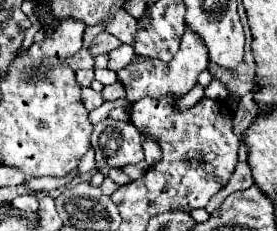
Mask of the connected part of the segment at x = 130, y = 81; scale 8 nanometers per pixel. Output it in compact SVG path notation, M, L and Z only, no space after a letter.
M187 29L183 39L181 39L179 51L175 53L175 57L169 63L163 63L159 59L135 57L131 65L127 65L125 69L121 69L117 73L117 79L125 87L125 101L133 105L135 101L139 101L143 97L159 99L159 97L167 97L167 95L173 95L173 97L187 95L195 87L197 75L201 71L205 71L207 65L209 65L209 61L207 61L207 47L201 43L201 39L195 33L191 33Z

